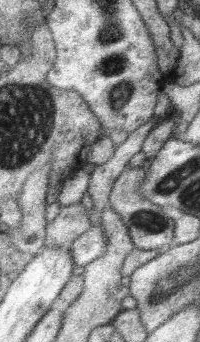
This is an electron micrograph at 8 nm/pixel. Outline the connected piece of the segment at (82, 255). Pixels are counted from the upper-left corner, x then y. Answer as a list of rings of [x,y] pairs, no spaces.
[[[91,225],[83,235],[79,235],[71,243],[71,257],[75,267],[85,267],[87,263],[93,263],[95,259],[101,259],[107,249],[107,235],[103,231],[103,225]]]

